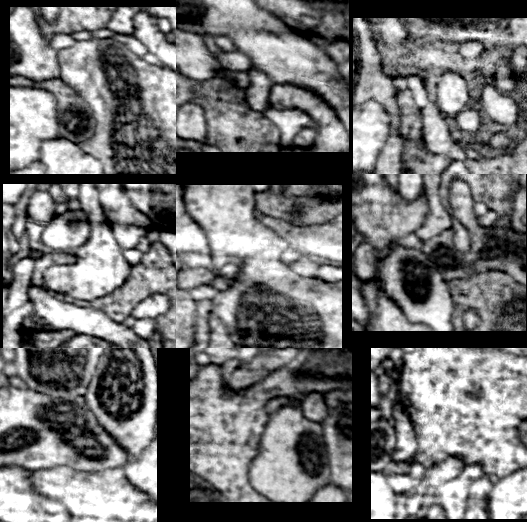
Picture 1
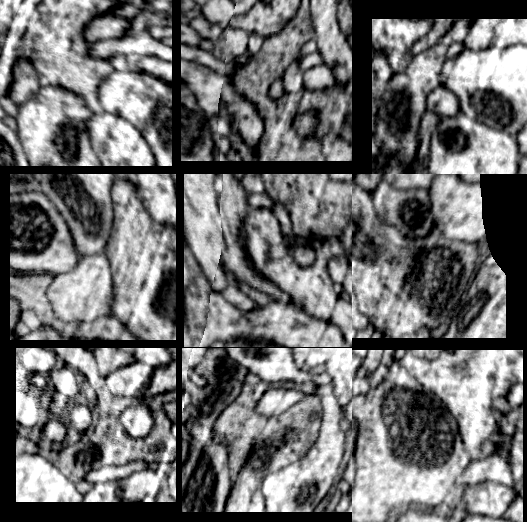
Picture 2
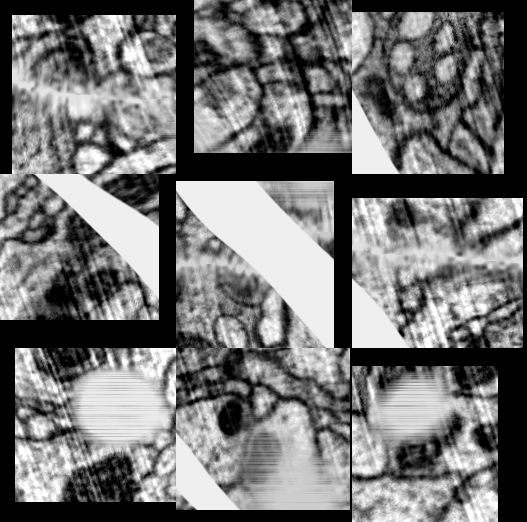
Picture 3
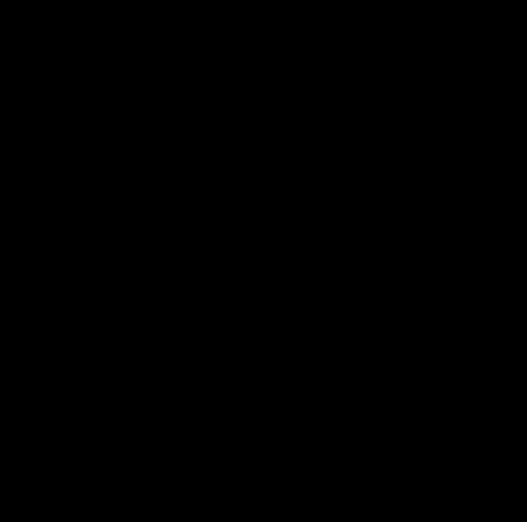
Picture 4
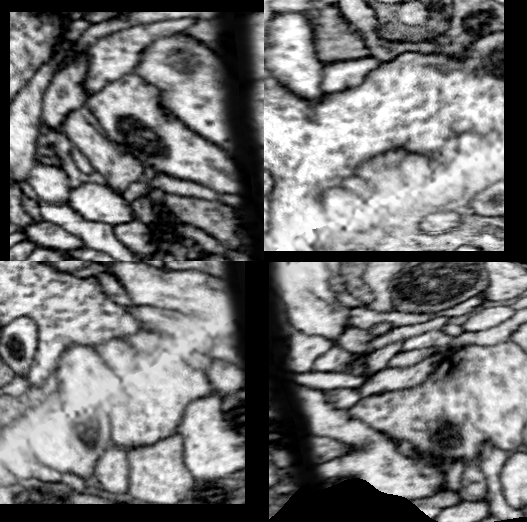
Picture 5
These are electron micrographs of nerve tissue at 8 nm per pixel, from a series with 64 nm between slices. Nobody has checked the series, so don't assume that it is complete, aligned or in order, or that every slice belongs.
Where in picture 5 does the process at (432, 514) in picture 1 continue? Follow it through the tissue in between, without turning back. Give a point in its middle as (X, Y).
(66, 94)

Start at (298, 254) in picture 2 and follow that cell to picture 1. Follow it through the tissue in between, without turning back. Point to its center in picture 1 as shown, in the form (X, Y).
(305, 138)

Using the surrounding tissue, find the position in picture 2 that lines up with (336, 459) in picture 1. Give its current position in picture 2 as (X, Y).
(497, 137)

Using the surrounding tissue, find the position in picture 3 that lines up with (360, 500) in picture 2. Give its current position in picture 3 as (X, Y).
(23, 446)

